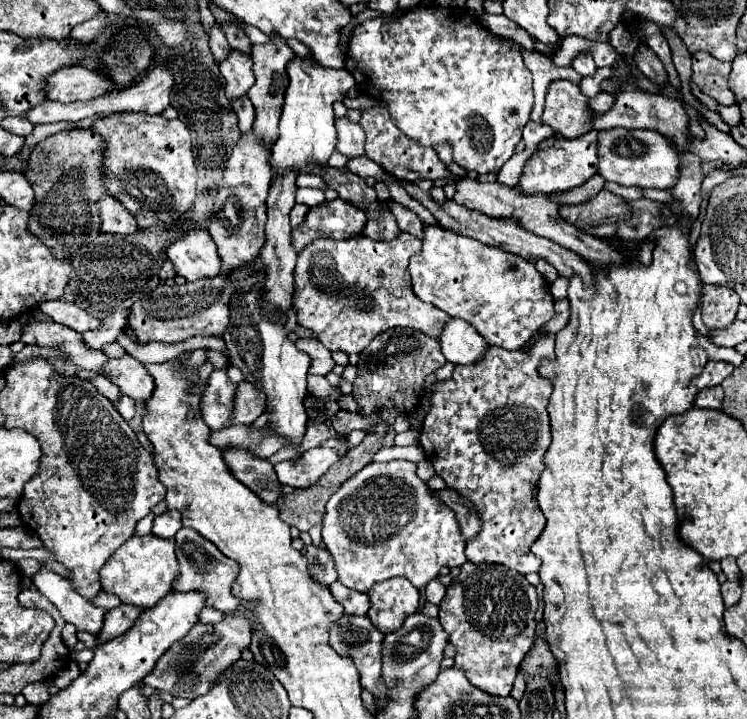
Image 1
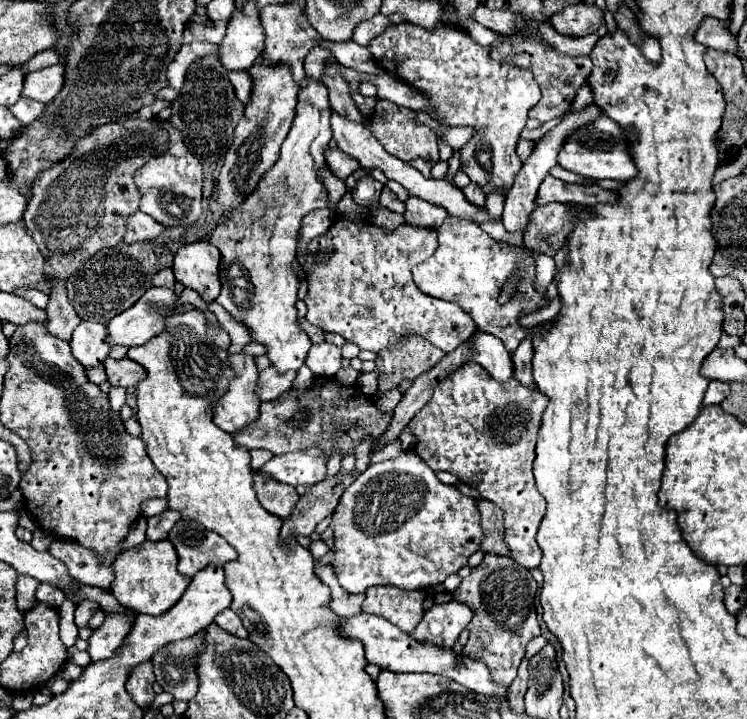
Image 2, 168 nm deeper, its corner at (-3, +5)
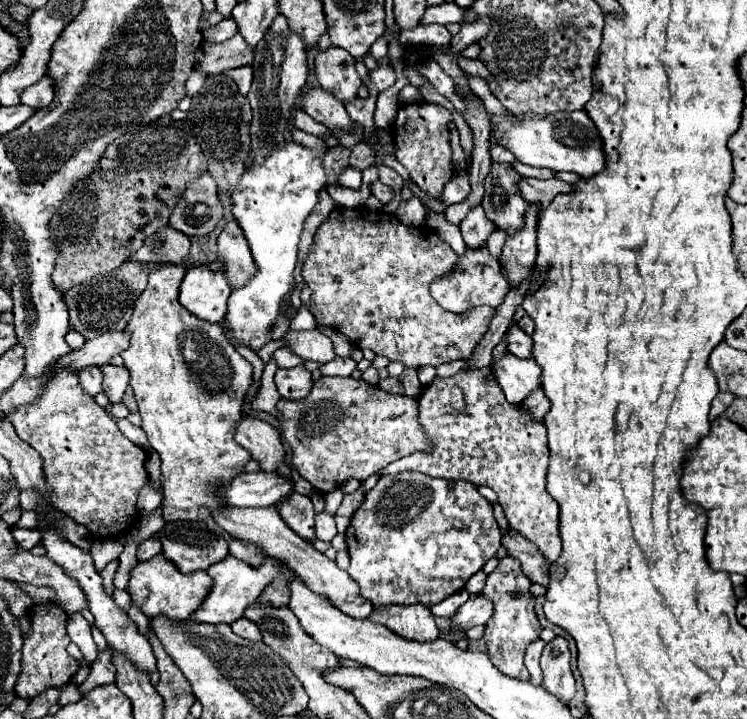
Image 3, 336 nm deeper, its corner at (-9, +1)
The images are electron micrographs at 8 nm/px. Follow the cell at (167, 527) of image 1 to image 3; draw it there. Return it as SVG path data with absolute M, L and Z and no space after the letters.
M150 538L144 544L140 544L140 548L138 548L138 560L150 560L152 556L156 556L160 552L162 552L160 538Z

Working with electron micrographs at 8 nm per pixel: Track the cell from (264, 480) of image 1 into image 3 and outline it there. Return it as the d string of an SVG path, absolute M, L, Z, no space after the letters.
M292 492L286 500L278 502L276 510L282 516L282 520L298 536L302 536L308 542L316 540L316 536L314 536L314 514L316 512L314 512L314 506L312 506L312 502L310 502L308 496Z

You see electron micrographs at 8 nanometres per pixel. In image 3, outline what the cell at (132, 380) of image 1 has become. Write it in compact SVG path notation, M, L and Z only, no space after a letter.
M104 364L102 366L102 374L104 374L104 382L102 382L102 388L104 388L104 394L108 396L108 400L112 404L120 402L122 396L124 396L124 390L130 382L130 372L126 366L114 366L114 364Z

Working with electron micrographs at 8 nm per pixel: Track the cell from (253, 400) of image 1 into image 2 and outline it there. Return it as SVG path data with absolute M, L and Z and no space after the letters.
M266 368L264 372L260 372L256 394L260 396L262 402L276 400L280 394L284 394L286 390L292 388L294 378L296 378L296 372L280 374L280 372L276 372L276 368Z

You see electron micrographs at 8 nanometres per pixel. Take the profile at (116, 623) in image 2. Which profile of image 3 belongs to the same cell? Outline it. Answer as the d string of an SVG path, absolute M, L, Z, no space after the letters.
M106 648L106 650L98 652L98 658L90 666L90 676L86 678L84 684L80 684L80 692L86 694L88 690L92 690L100 684L110 684L110 682L114 682L114 676L116 676L116 668L112 664L112 650Z

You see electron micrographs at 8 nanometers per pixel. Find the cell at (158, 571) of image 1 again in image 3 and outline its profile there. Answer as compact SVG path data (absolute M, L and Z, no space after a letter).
M154 556L146 562L138 562L130 572L128 594L132 604L138 606L148 618L166 616L170 620L186 620L204 600L204 594L210 590L210 576L186 576L178 572L178 568L166 560L166 556Z

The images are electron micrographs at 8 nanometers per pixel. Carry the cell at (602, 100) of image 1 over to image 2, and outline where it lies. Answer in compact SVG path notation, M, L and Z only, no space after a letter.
M590 104L590 106L588 106L588 108L584 108L582 112L568 114L568 116L558 124L558 126L554 126L552 130L548 130L548 132L540 138L540 142L538 142L536 150L532 152L532 156L522 164L522 170L518 172L518 176L516 176L516 180L514 180L512 190L506 194L506 204L504 204L502 224L504 224L504 228L506 228L508 232L524 232L524 228L528 226L530 216L532 216L532 212L534 212L534 208L536 208L534 200L536 200L538 186L542 184L542 180L544 180L544 176L548 174L548 170L556 164L556 156L558 156L558 152L560 152L560 144L566 140L566 136L568 136L568 134L572 134L578 126L582 126L582 124L586 124L586 122L592 122L592 120L594 120L594 118L598 118L600 114L602 114L602 112L600 112L600 108L598 108L598 106L594 106L594 104Z

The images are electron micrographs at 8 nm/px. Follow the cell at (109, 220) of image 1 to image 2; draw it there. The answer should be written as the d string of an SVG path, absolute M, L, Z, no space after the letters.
M136 212L128 218L128 232L124 236L124 242L156 242L166 232L166 226L156 222L152 216L144 212Z

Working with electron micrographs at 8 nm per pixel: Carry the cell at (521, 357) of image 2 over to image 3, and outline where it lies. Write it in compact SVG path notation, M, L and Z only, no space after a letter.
M542 386L534 388L534 390L530 392L530 396L526 396L526 400L522 402L522 406L524 406L536 420L542 420L542 418L546 416L548 408L550 408L548 398L546 398L544 392L542 392Z

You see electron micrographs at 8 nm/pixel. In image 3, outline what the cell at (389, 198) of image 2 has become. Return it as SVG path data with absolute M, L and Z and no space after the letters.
M374 182L374 184L372 184L372 194L374 194L382 204L388 204L388 202L394 198L396 192L394 192L390 186L382 184L382 182Z

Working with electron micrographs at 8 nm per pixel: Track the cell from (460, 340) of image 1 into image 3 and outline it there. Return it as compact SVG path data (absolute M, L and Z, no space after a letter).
M510 352L496 360L492 364L492 370L510 404L520 404L528 396L528 392L540 384L542 372L532 358L514 358Z

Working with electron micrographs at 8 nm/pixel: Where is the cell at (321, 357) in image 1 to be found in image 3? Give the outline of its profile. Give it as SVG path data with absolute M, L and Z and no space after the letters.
M334 358L326 364L320 364L322 376L350 376L356 368L356 362L352 358Z

